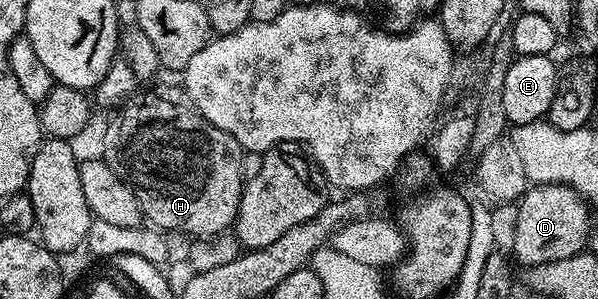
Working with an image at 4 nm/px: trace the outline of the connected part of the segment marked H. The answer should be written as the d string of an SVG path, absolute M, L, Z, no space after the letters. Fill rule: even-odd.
M183 86L143 91L131 96L115 112L116 119L109 121L104 131L104 163L130 185L145 220L161 232L185 231L191 237L216 237L227 232L224 230L235 224L246 182L246 155L240 143L230 133L218 129L218 125L206 121Z

